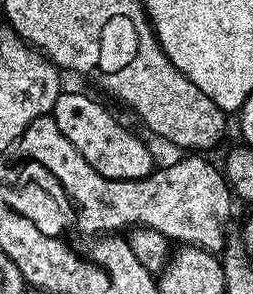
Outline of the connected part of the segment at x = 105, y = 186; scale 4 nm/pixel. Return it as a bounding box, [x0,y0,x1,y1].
[16,115,232,254]

